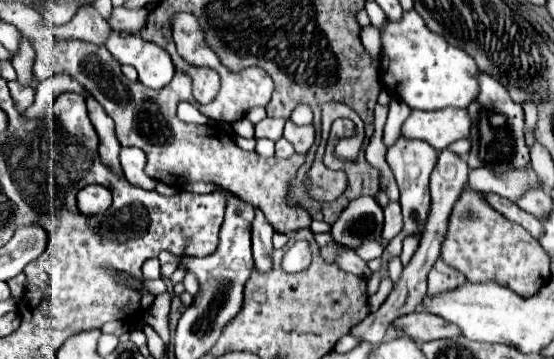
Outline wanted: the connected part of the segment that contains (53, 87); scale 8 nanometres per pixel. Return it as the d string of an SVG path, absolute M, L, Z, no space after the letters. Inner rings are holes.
M55 74L55 78L43 80L37 86L37 94L35 94L35 102L33 106L29 106L25 110L25 118L37 118L37 116L45 116L51 110L51 104L55 100L57 94L61 92L79 92L81 96L87 96L87 90L81 90L81 84L75 82L71 76L67 74Z

